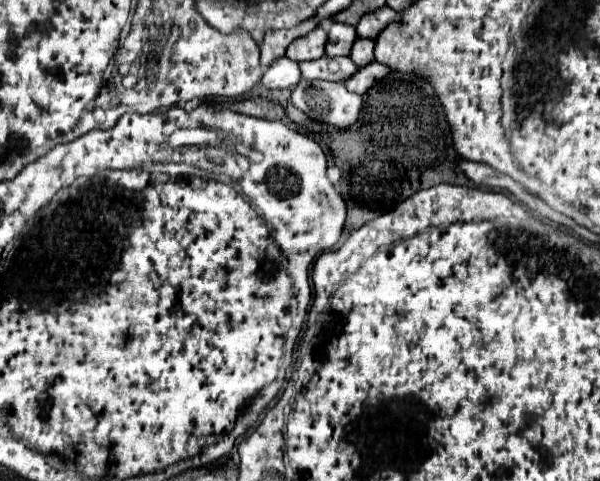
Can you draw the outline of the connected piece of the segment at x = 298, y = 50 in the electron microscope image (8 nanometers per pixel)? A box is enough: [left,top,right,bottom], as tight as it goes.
[286,25,328,63]

